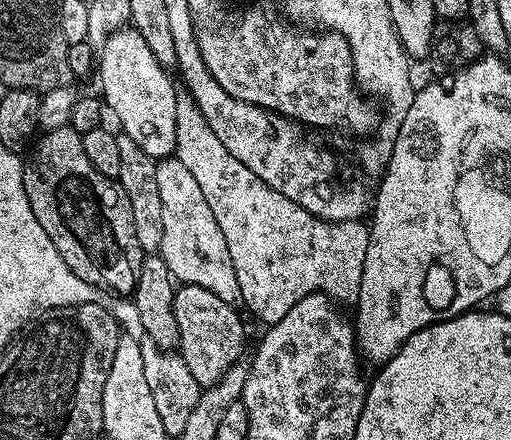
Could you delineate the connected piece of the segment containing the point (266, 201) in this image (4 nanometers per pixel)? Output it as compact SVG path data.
M178 93L176 97L176 145L173 154L200 185L200 190L224 233L225 244L228 245L229 256L236 271L237 284L240 285L243 298L241 306L247 307L262 325L280 321L280 317L284 317L284 313L288 313L296 301L309 295L321 293L339 305L357 304L366 242L370 236L369 226L363 220L329 223L308 213L308 209L300 209L296 201L288 201L288 197L284 197L284 193L276 193L272 185L264 185L264 181L260 181L252 169L247 169L241 161L232 157L232 153L228 153L228 149L224 149L223 143L216 138L216 133L208 129L208 121L204 121L198 106L185 93Z

